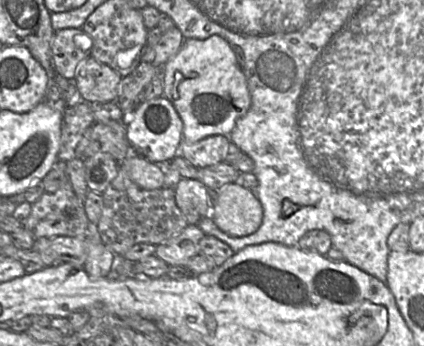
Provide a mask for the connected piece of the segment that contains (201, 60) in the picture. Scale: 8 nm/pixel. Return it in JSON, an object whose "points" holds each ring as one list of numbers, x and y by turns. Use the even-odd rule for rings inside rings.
{"points":[[222,37,205,40,185,39,180,50,163,66,163,96,167,98,183,122,183,142,195,143,212,135,229,136,237,122,251,106,251,93,235,52]]}

